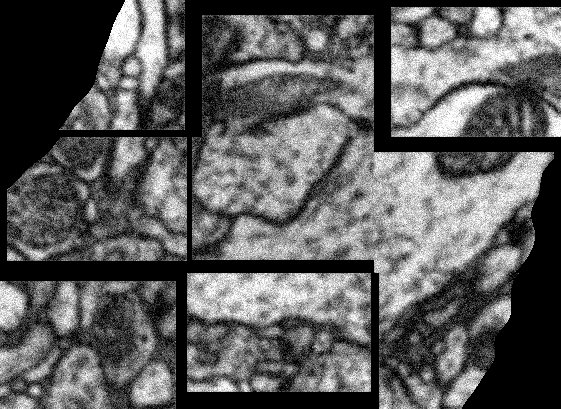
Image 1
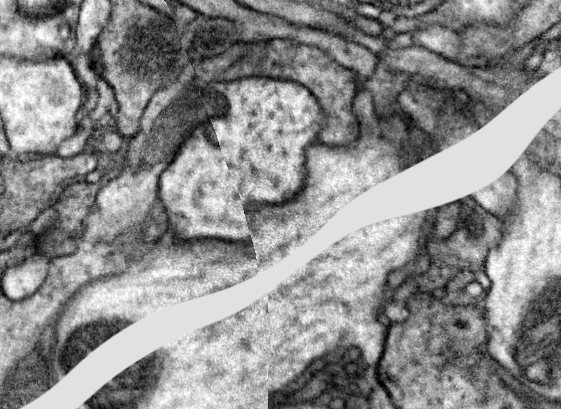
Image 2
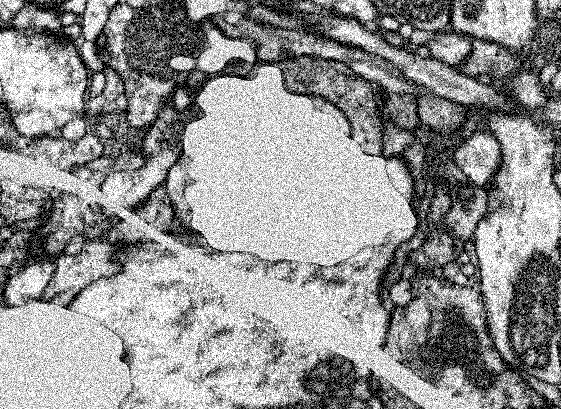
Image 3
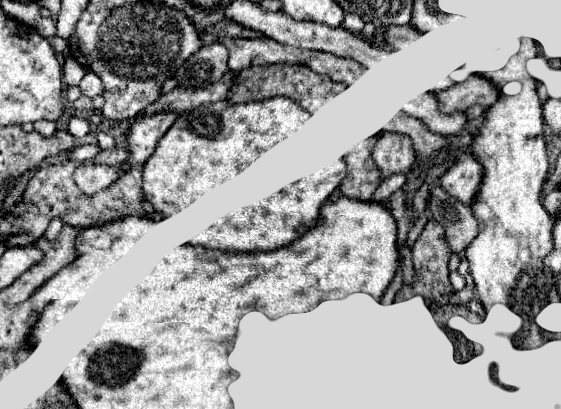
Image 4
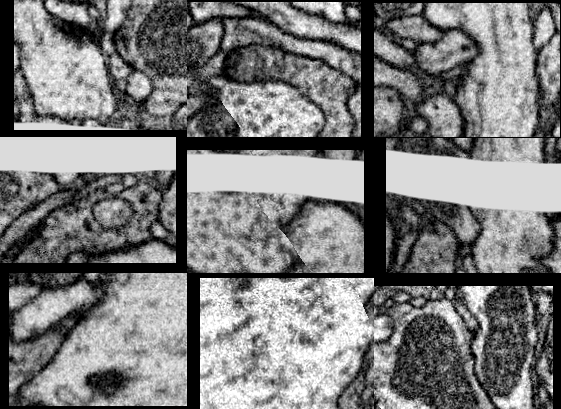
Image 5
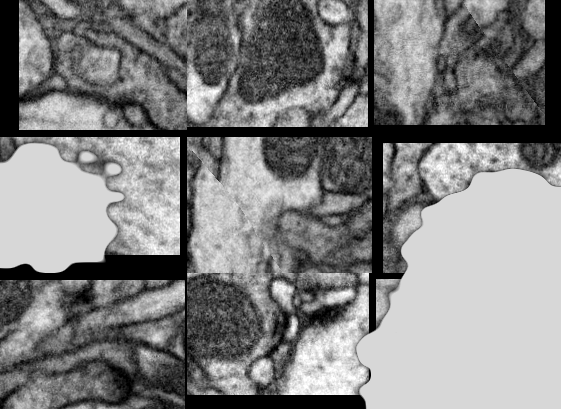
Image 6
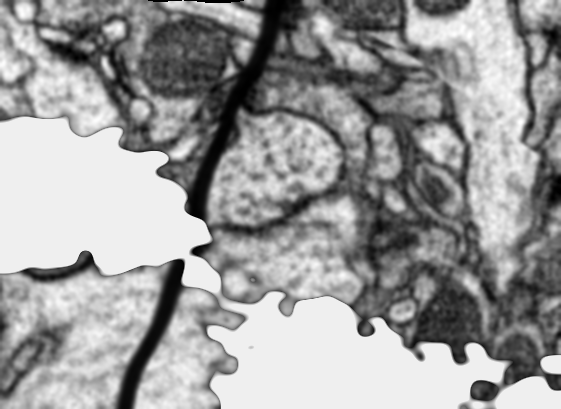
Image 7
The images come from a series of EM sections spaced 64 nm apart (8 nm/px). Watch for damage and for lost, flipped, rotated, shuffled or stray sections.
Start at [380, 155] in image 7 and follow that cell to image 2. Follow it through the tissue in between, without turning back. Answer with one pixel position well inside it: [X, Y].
[387, 84]

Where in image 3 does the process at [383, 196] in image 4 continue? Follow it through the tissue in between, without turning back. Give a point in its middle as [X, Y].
[395, 140]

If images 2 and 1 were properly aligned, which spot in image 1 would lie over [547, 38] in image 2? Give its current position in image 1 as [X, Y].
[11, 387]

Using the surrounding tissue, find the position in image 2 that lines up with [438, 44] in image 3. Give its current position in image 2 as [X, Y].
[419, 31]

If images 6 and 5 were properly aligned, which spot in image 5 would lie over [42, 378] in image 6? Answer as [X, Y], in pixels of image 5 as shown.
[314, 59]

